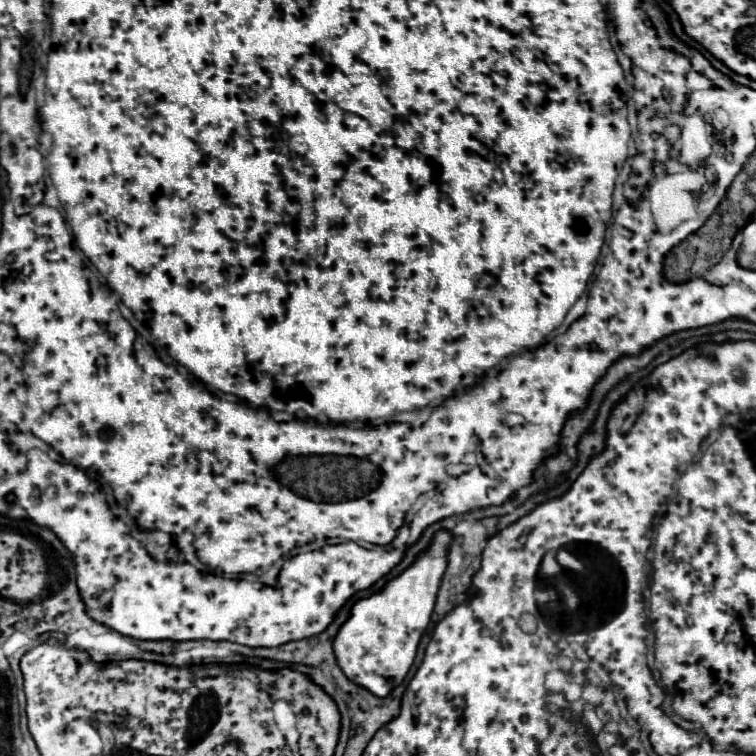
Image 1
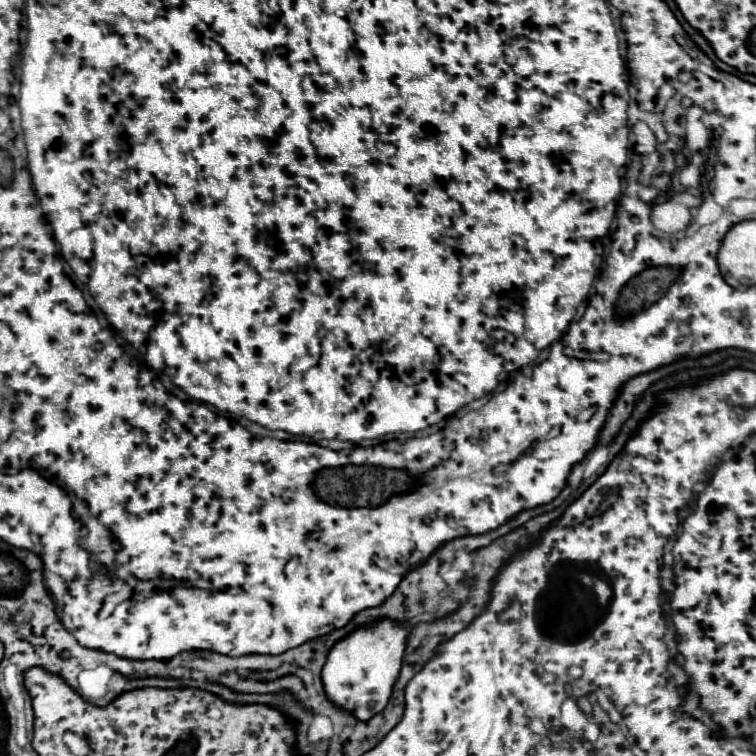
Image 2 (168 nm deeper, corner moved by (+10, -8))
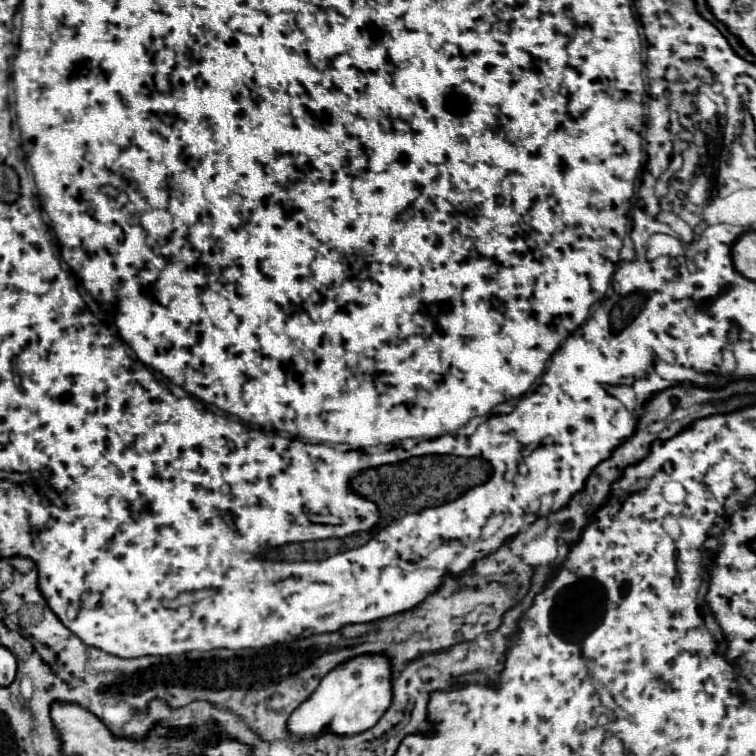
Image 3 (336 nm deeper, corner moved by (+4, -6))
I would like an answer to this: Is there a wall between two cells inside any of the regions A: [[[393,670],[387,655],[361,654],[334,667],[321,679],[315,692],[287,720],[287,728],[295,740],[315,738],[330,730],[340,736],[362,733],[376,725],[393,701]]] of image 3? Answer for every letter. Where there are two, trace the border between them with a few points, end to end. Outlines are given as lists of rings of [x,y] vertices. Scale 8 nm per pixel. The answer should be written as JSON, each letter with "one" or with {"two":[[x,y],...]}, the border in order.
{"A":"one"}

